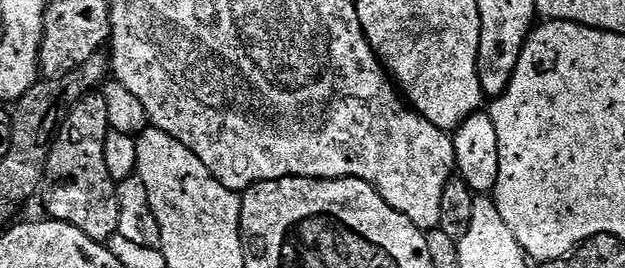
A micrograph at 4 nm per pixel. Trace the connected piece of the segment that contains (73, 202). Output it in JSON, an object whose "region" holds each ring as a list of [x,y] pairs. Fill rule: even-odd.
{"region":[[[89,93],[76,104],[75,107],[71,108],[65,114],[51,144],[48,152],[48,160],[46,161],[46,169],[44,170],[44,181],[40,185],[38,192],[39,202],[44,202],[47,218],[57,219],[62,221],[66,225],[74,225],[74,229],[82,229],[82,233],[86,233],[86,237],[95,239],[97,241],[107,241],[112,238],[113,235],[117,234],[119,229],[119,197],[117,195],[117,184],[110,177],[110,169],[106,169],[106,149],[104,148],[104,142],[109,133],[108,118],[106,117],[106,101],[104,100],[103,94],[100,93]]]}

